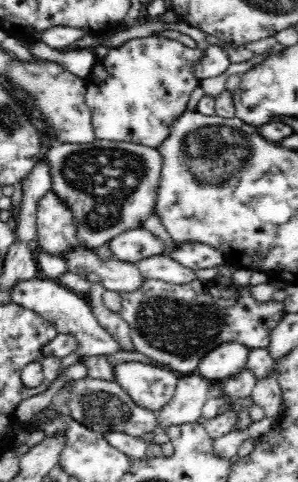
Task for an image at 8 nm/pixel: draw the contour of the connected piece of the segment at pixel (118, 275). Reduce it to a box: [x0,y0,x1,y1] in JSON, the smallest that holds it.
[65,247,146,294]

